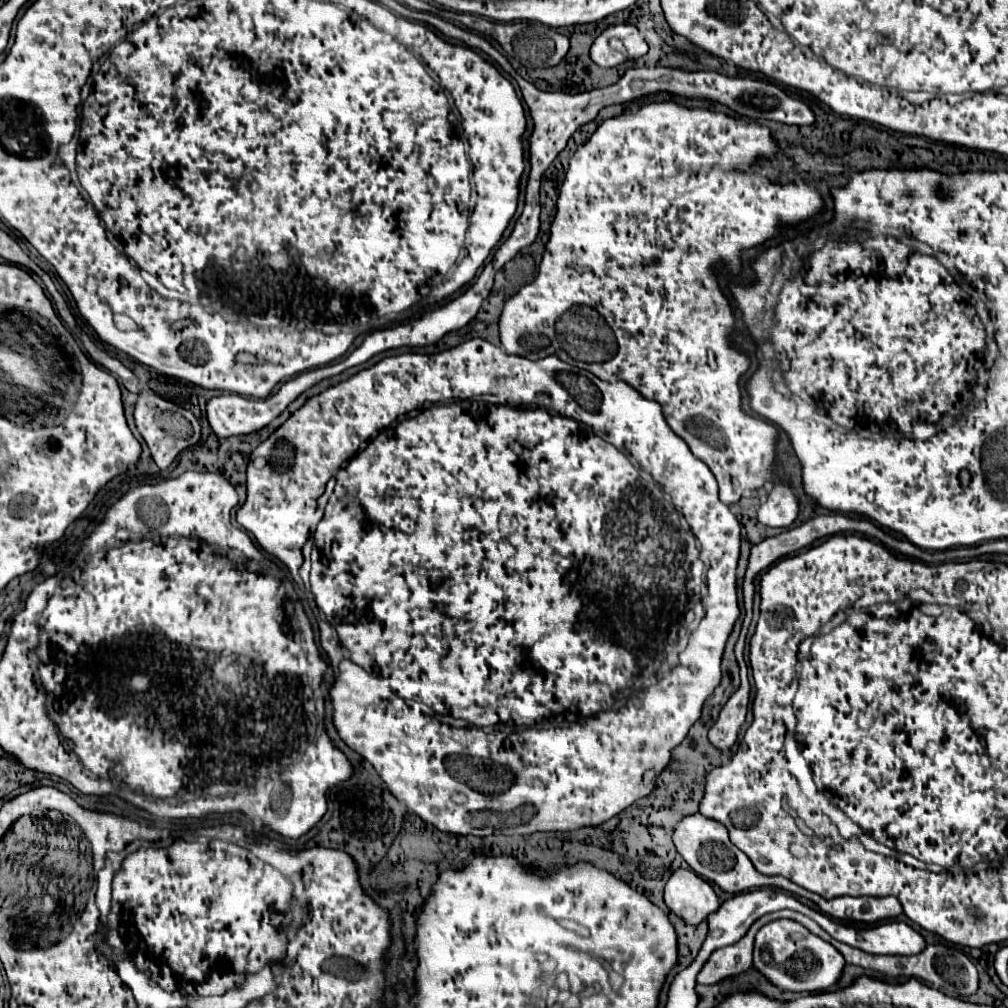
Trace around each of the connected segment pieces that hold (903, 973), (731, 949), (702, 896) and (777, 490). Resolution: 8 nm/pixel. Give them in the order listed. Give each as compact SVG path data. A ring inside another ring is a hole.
M819 929L821 937L825 941L829 941L843 957L847 963L853 963L853 965L859 965L863 969L871 969L871 971L879 971L887 977L915 977L915 979L921 979L925 981L927 985L947 993L947 995L953 995L953 997L965 997L965 995L971 995L977 991L977 983L979 983L979 977L977 977L977 969L975 965L971 963L971 959L959 951L957 947L953 945L927 945L919 955L909 955L909 957L895 957L895 955L871 955L871 953L865 953L861 949L855 949L847 943L841 943L841 941L835 941L827 931Z
M767 917L759 919L759 923L753 923L751 931L747 931L747 935L739 943L733 943L725 949L721 947L721 949L713 951L711 957L707 959L707 963L703 965L703 969L699 971L697 981L703 983L703 985L713 985L713 983L719 983L725 977L739 975L745 969L749 969L751 963L753 963L751 955L753 955L755 935L767 921L771 921L771 919L767 919Z
M677 869L665 885L665 903L685 923L699 925L709 913L719 909L713 887L691 869Z
M775 485L771 487L767 503L757 509L757 519L767 527L787 527L795 521L797 511L799 507L795 493L789 487Z

